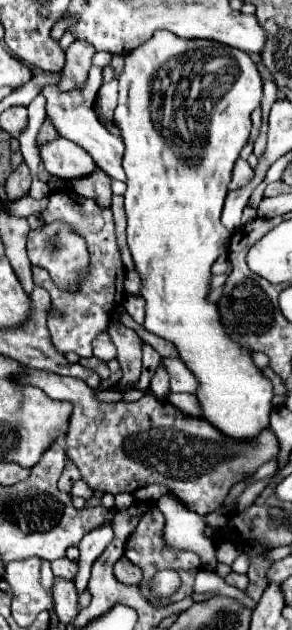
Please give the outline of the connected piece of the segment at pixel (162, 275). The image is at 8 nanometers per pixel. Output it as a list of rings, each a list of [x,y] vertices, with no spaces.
[[[157,30],[157,34],[153,34],[153,38],[149,38],[149,42],[143,42],[141,46],[137,46],[137,50],[125,54],[125,66],[123,72],[119,76],[119,104],[115,108],[115,122],[121,128],[121,138],[127,146],[125,158],[123,158],[123,168],[127,174],[127,194],[125,194],[125,212],[127,212],[127,242],[129,242],[129,250],[135,262],[135,270],[141,276],[141,296],[145,298],[145,328],[171,342],[181,358],[181,362],[193,372],[195,380],[199,382],[199,388],[195,390],[195,396],[199,398],[199,406],[201,406],[201,416],[211,422],[213,426],[217,426],[217,430],[221,430],[223,434],[227,434],[229,438],[237,438],[241,442],[241,438],[255,438],[257,434],[261,434],[263,428],[269,428],[269,416],[273,410],[273,384],[271,380],[255,366],[253,362],[253,352],[247,346],[241,346],[239,342],[235,342],[233,338],[229,338],[229,334],[225,334],[225,326],[221,326],[221,318],[217,318],[217,304],[209,302],[207,296],[211,292],[211,266],[213,262],[219,258],[219,254],[227,252],[229,246],[229,238],[231,234],[225,230],[225,226],[221,224],[219,216],[221,216],[221,208],[227,196],[227,186],[231,182],[231,172],[233,172],[233,164],[239,158],[241,148],[247,144],[249,140],[249,132],[251,132],[251,112],[259,106],[261,102],[261,76],[257,72],[257,66],[253,64],[253,60],[249,58],[249,54],[229,48],[225,44],[213,42],[213,40],[185,40],[175,36],[169,30]]]

